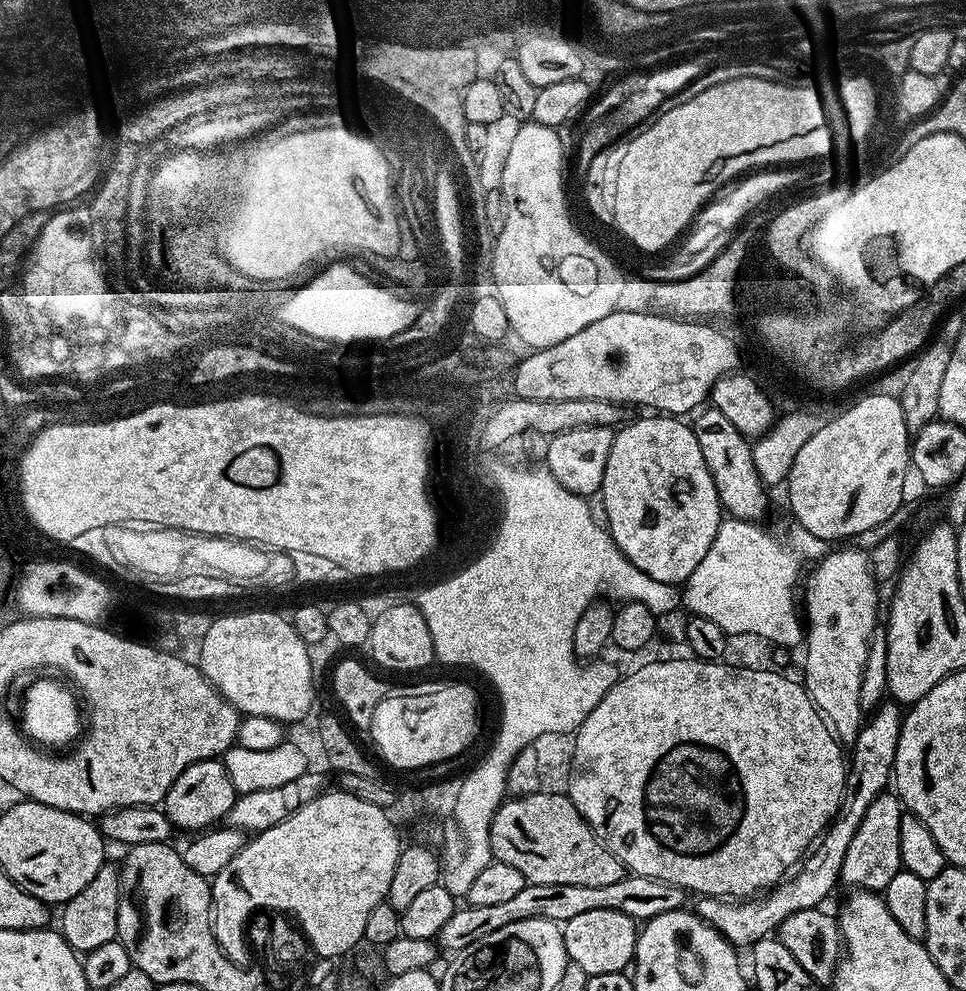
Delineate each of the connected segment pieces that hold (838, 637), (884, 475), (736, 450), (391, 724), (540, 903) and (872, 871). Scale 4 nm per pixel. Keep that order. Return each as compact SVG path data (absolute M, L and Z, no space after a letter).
M840 546L816 568L808 593L804 600L808 603L808 649L804 652L804 676L802 683L808 696L828 722L829 728L836 733L841 745L850 746L858 738L860 726L866 719L866 709L860 704L863 670L867 666L867 652L871 649L872 635L877 631L876 603L880 596L876 593L878 579L873 572L873 561L866 551Z
M880 392L877 396L864 396L857 404L849 406L845 412L840 412L837 416L833 415L826 422L826 426L822 426L822 430L818 430L818 434L814 434L814 438L810 438L810 442L806 442L806 446L802 446L802 450L798 450L798 458L794 458L794 466L790 470L786 481L786 489L788 488L788 504L792 507L792 512L796 515L796 520L809 532L812 536L817 536L820 540L840 540L836 542L844 542L847 536L860 536L863 532L868 532L871 528L880 528L886 522L886 518L890 518L894 514L894 510L898 510L898 506L905 503L904 497L904 479L910 476L910 430L906 426L906 418L902 414L902 406L899 399L895 395L887 396L886 393Z
M711 406L705 407L696 418L696 421L691 421L690 427L698 438L702 458L706 458L710 478L714 478L714 486L720 495L723 511L738 520L763 521L763 516L768 512L768 496L764 493L767 492L765 484L760 481L760 475L754 470L749 437L741 434L734 422L726 418L726 414Z
M471 683L444 684L417 696L389 694L374 710L370 739L392 768L428 768L460 756L476 736L477 689Z
M626 874L613 885L596 886L550 886L549 884L525 883L514 898L508 899L495 906L467 906L457 907L456 912L442 926L438 937L438 944L448 954L459 954L467 944L473 944L478 938L486 938L486 934L498 930L502 926L510 926L510 922L522 922L522 918L546 918L563 922L584 914L588 910L612 909L626 914L637 922L647 922L658 914L679 911L688 899L687 892L673 884L661 880L650 879L648 876Z
M891 791L884 792L870 807L866 809L862 823L858 826L858 834L850 842L850 850L846 850L846 862L842 862L839 883L849 884L849 889L865 892L883 893L884 888L894 878L894 874L902 871L900 851L898 850L898 826L902 815L899 796Z

